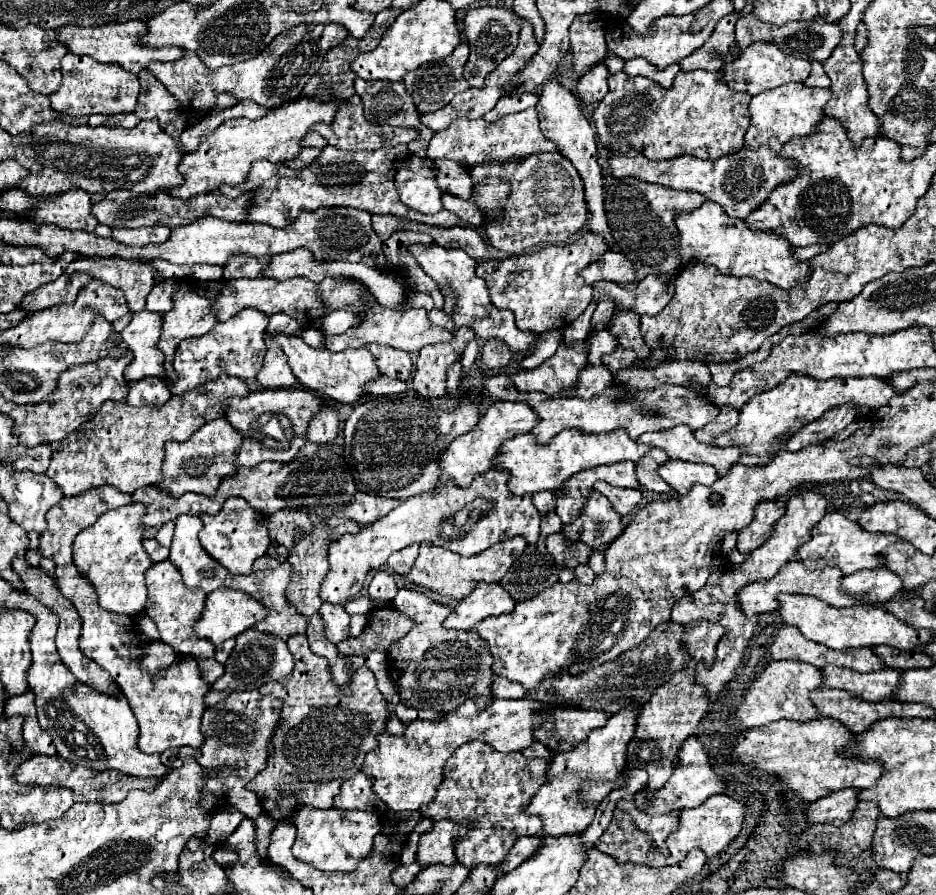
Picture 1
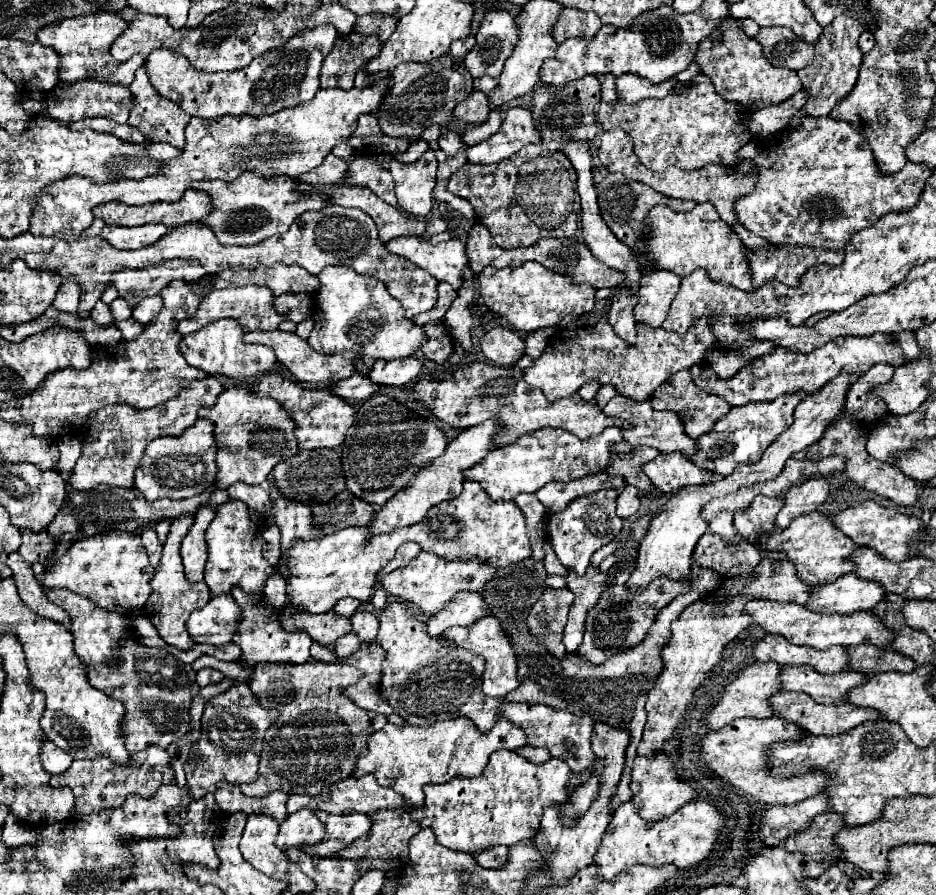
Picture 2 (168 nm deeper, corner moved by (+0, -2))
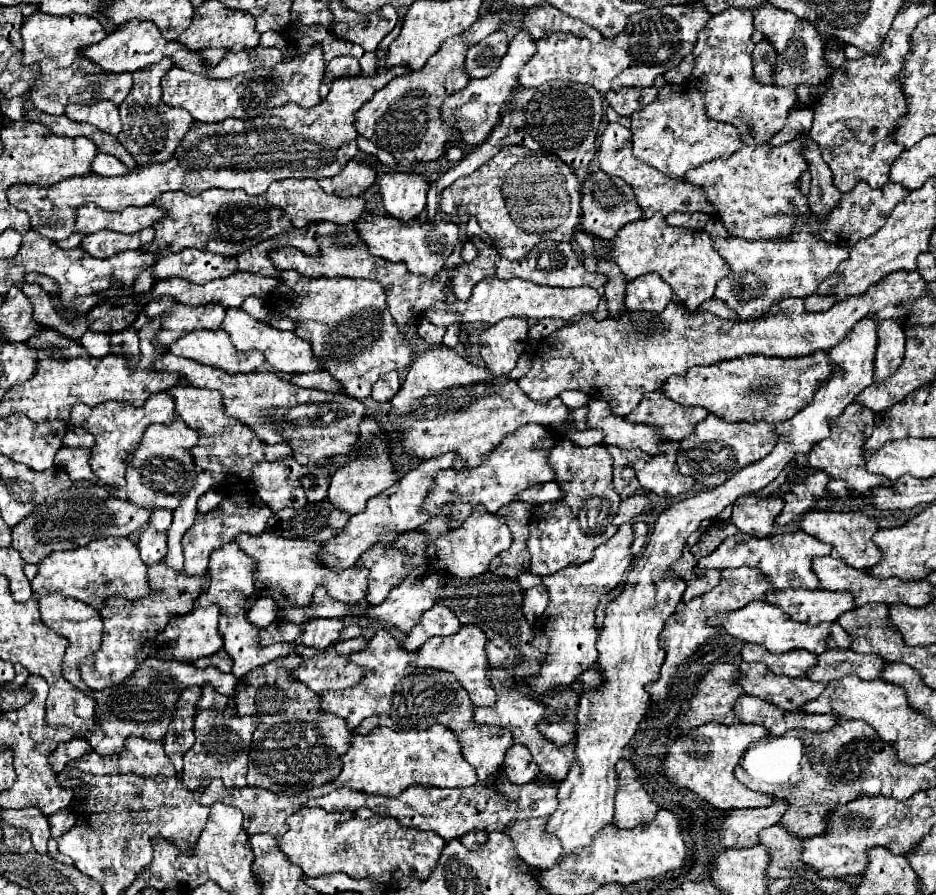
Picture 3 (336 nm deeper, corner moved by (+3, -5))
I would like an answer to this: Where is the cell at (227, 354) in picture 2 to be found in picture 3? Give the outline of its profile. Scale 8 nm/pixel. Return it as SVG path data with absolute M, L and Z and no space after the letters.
M199 329L171 343L171 353L187 357L203 365L223 369L227 373L251 373L259 371L265 363L261 351L237 351L223 329Z

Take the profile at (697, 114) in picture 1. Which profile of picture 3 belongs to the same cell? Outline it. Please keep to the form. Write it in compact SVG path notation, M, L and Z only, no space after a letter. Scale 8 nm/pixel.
M665 85L651 105L631 115L631 133L633 157L675 179L707 161L733 155L743 145L737 127L705 115L705 97L699 89L677 89L677 85Z

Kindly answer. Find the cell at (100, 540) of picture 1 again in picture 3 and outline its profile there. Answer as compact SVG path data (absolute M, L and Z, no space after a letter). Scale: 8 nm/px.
M107 537L71 551L51 553L39 563L39 571L31 587L39 597L57 591L101 611L109 597L117 595L125 599L143 599L145 595L149 595L149 577L147 565L141 561L139 551L131 539Z

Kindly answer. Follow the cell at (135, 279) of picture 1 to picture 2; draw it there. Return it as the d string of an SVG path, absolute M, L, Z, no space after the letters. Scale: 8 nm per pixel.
M162 260L142 270L120 270L112 274L112 286L118 290L132 308L148 298L156 296L170 280L198 280L204 278L204 268L196 260Z

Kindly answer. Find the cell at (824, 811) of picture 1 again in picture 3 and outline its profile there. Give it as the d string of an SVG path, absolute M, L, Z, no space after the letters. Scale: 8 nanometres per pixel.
M775 801L769 807L729 811L721 827L721 835L719 835L721 843L731 849L747 849L747 847L759 845L759 833L779 823L787 809L789 809L789 803Z

